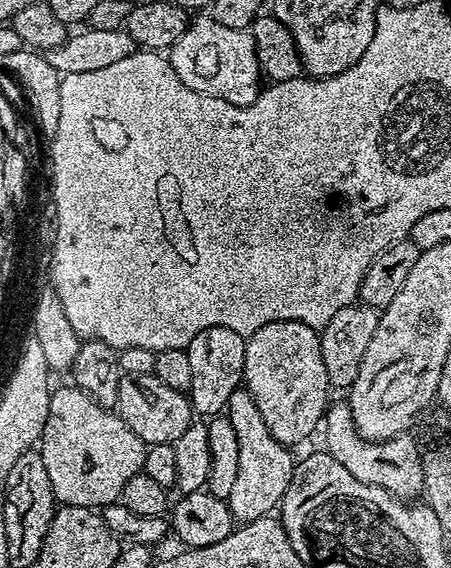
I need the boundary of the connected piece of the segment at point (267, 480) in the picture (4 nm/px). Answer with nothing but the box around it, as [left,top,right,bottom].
[226,387,294,524]

